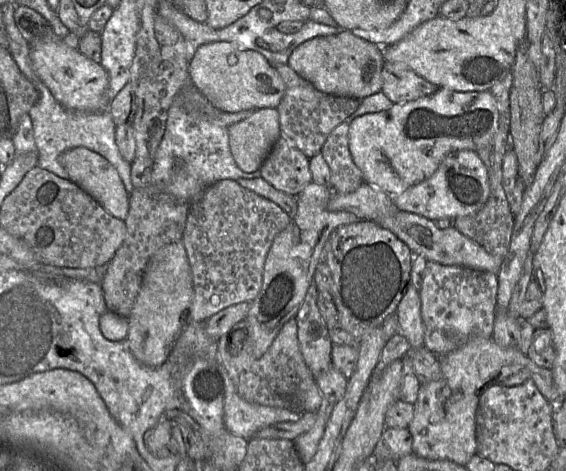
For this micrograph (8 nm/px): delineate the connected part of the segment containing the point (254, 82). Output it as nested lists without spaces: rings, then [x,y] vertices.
[[[228,42],[201,45],[189,63],[188,74],[191,83],[208,101],[224,112],[277,109],[285,94],[284,81],[261,54],[239,49]]]

